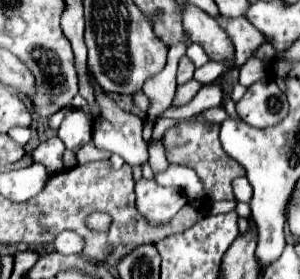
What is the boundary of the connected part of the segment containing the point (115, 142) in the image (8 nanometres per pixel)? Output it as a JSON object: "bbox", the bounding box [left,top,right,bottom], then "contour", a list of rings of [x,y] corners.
{"bbox":[92,107,148,165],"contour":[[[118,107],[118,115],[98,115],[92,125],[92,143],[98,149],[118,153],[128,165],[142,165],[148,159],[146,143],[142,141],[144,123]]]}

